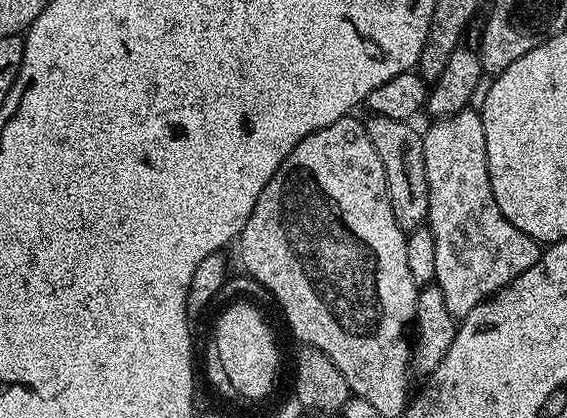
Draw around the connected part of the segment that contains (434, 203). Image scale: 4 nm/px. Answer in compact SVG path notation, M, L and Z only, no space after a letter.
M467 107L431 123L422 136L430 191L426 226L432 232L435 250L434 283L442 291L446 311L454 318L463 319L474 307L518 279L522 271L534 267L542 249L498 211L490 187L486 131L482 131L479 112Z

